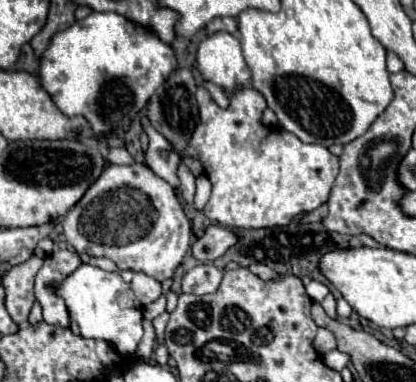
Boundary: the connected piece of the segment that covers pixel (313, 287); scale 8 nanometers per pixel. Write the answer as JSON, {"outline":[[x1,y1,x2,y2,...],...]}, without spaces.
{"outline":[[310,280,310,284,306,286,306,292,310,294,310,298,312,298,312,300,322,302,322,300,324,300,324,296,328,294,328,288,326,288,322,282,318,282,318,280]]}

